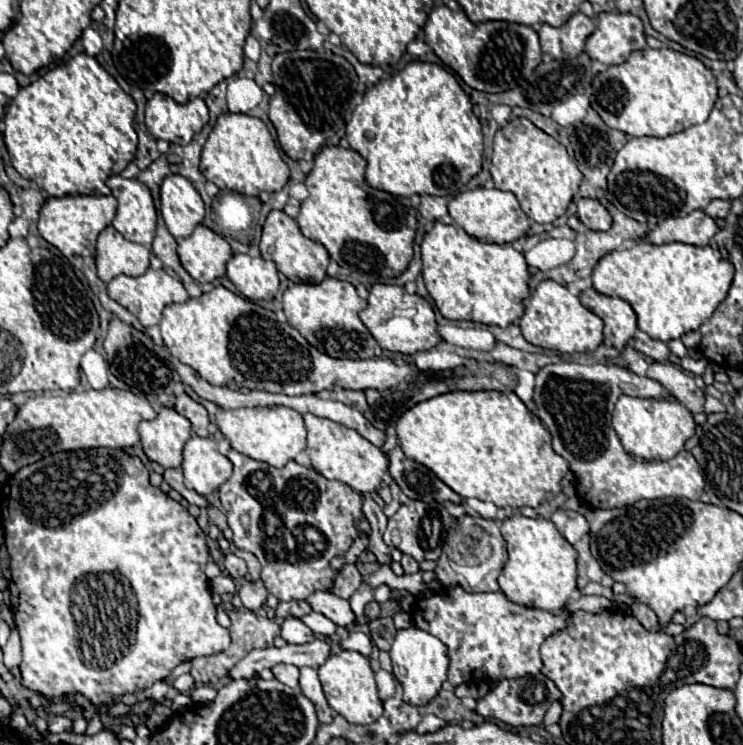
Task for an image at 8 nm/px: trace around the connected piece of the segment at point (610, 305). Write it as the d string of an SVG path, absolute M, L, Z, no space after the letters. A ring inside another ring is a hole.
M594 289L580 293L580 301L586 309L604 321L604 339L610 341L618 351L624 351L624 347L634 339L638 331L634 309L624 299L608 297Z

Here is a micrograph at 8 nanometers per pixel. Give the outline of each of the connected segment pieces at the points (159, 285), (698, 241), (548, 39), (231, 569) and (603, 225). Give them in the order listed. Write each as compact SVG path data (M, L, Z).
M148 269L144 275L140 277L128 277L128 275L118 275L116 279L112 279L108 283L108 295L120 303L122 307L126 307L144 327L152 327L158 325L162 319L162 309L170 303L184 303L188 299L188 293L182 285L180 279L170 277L164 269Z
M692 211L686 217L668 217L656 225L644 239L656 245L662 243L688 243L696 247L706 247L718 233L718 225L704 211Z
M584 13L572 15L560 27L542 25L542 29L538 31L542 51L558 61L574 59L576 55L580 55L584 51L584 43L592 35L594 29L596 29L594 21L590 17L586 17Z
M226 553L224 555L224 567L226 567L226 571L230 573L232 579L238 579L238 577L246 575L246 563L244 563L244 559L236 557L234 553Z
M580 199L578 201L578 219L592 231L608 231L608 227L612 227L610 213L596 199Z

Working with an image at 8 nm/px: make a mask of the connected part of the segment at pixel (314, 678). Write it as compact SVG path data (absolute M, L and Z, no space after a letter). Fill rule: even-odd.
M300 667L300 687L302 687L302 693L314 703L320 723L330 723L332 709L328 707L328 701L324 697L324 691L318 679L318 671L312 667Z

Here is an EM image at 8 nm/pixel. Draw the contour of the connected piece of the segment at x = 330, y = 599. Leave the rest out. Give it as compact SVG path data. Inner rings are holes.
M316 591L306 599L306 603L312 607L312 611L326 615L336 625L348 627L350 623L356 623L356 615L350 609L350 603L332 591Z

